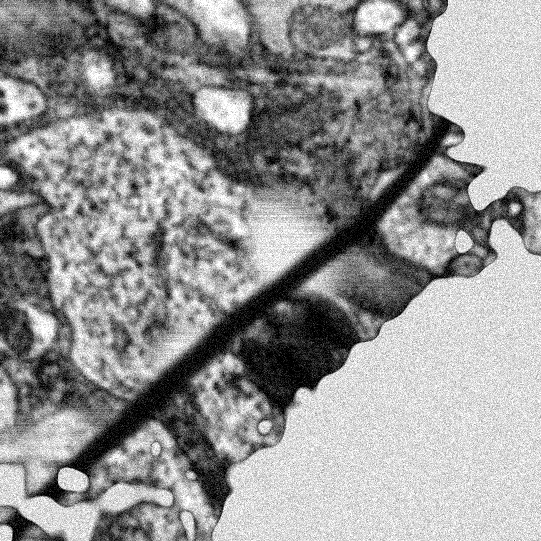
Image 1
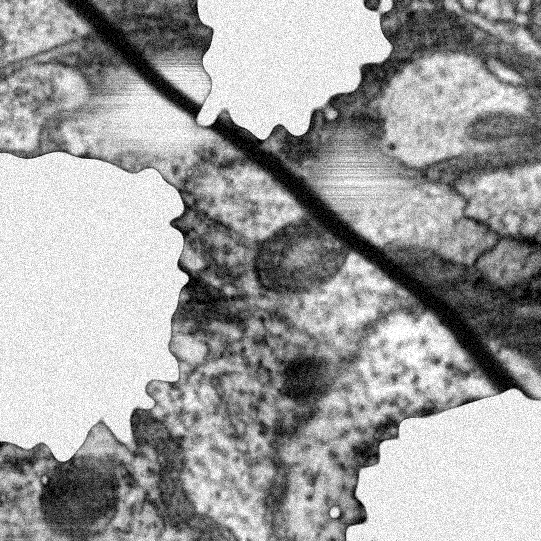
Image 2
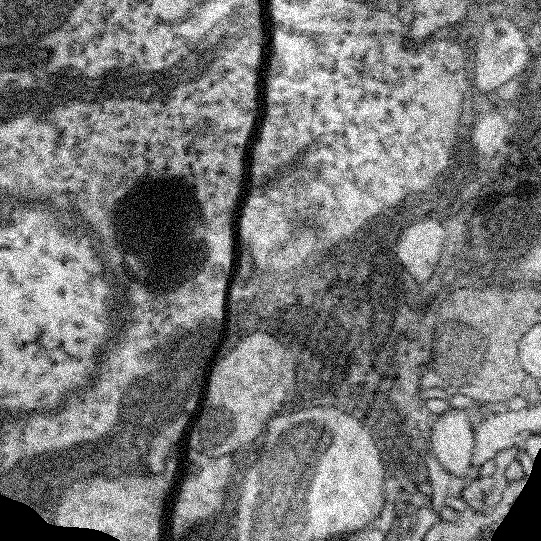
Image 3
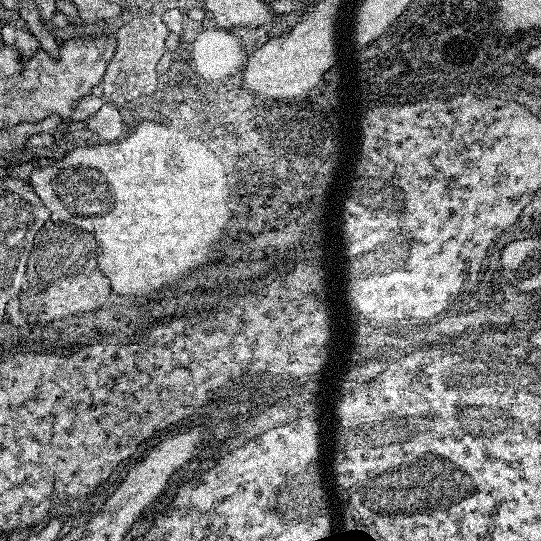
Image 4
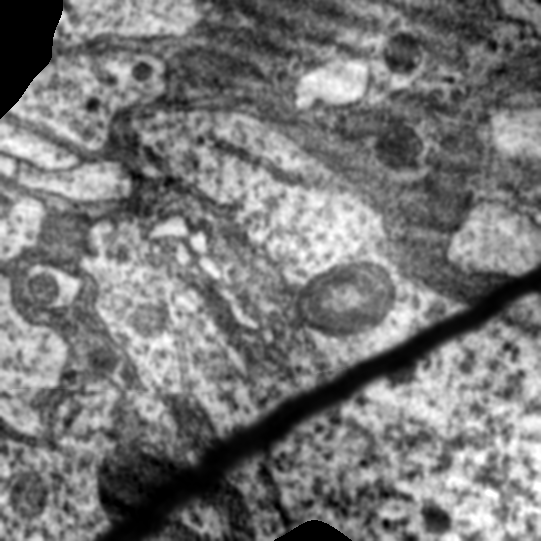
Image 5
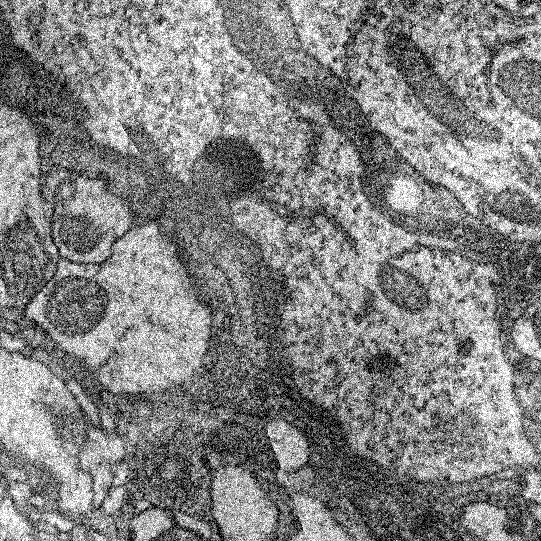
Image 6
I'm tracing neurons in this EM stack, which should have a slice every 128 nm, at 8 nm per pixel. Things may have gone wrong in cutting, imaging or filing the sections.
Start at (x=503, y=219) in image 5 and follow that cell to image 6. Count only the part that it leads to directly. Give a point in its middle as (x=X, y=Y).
(x=136, y=319)

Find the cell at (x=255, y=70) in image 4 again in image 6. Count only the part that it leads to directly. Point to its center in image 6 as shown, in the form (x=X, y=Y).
(x=247, y=518)

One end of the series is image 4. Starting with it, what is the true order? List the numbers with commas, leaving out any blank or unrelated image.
4, 6, 1, 3, 2, 5

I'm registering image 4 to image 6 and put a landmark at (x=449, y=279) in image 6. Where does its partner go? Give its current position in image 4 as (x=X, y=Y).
(x=406, y=288)

